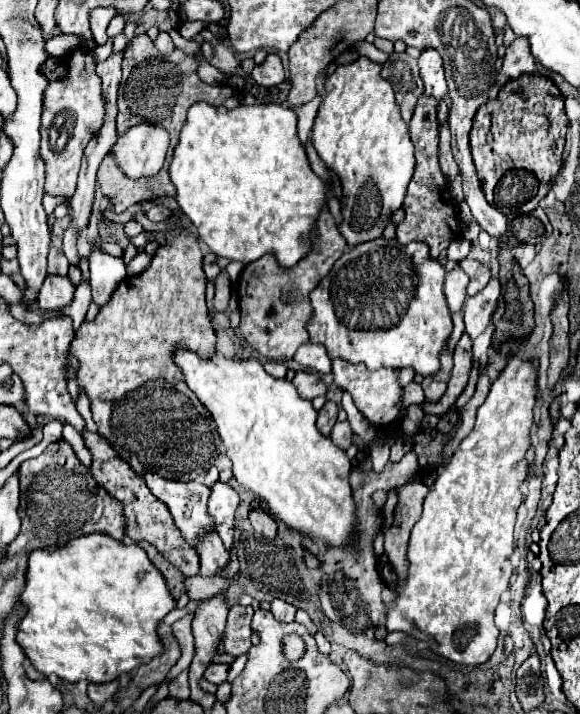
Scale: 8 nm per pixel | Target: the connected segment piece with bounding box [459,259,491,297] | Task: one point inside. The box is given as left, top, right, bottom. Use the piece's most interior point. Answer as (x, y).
(479, 275)

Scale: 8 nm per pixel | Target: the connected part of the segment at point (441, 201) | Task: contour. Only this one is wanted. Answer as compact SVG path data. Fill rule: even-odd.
M421 95L411 123L409 123L409 135L415 145L415 173L407 187L407 195L403 201L405 219L397 225L397 241L403 245L411 241L425 241L431 247L431 257L437 259L439 253L449 247L449 243L459 237L459 221L457 221L457 203L451 199L447 191L441 191L441 185L447 185L445 175L441 173L439 161L437 161L437 145L439 145L439 121L437 121L437 99Z

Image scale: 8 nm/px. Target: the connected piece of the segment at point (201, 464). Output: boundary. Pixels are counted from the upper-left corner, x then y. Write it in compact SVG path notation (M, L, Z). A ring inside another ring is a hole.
M183 229L179 235L169 233L167 243L157 249L151 265L141 275L121 281L109 305L101 307L93 321L83 321L69 347L69 355L79 359L81 367L77 371L77 381L91 399L91 411L99 435L103 435L139 475L151 471L177 481L195 481L209 471L215 457L223 451L209 413L205 413L201 401L197 401L193 391L181 381L181 371L177 371L177 365L171 361L173 345L185 345L203 357L209 357L215 351L215 329L205 307L207 279L201 261L199 239L191 229Z

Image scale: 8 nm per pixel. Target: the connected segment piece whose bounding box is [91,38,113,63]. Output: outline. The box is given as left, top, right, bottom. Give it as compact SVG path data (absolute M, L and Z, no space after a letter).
M109 38L107 43L92 50L91 55L96 63L104 61L112 53L113 39Z

